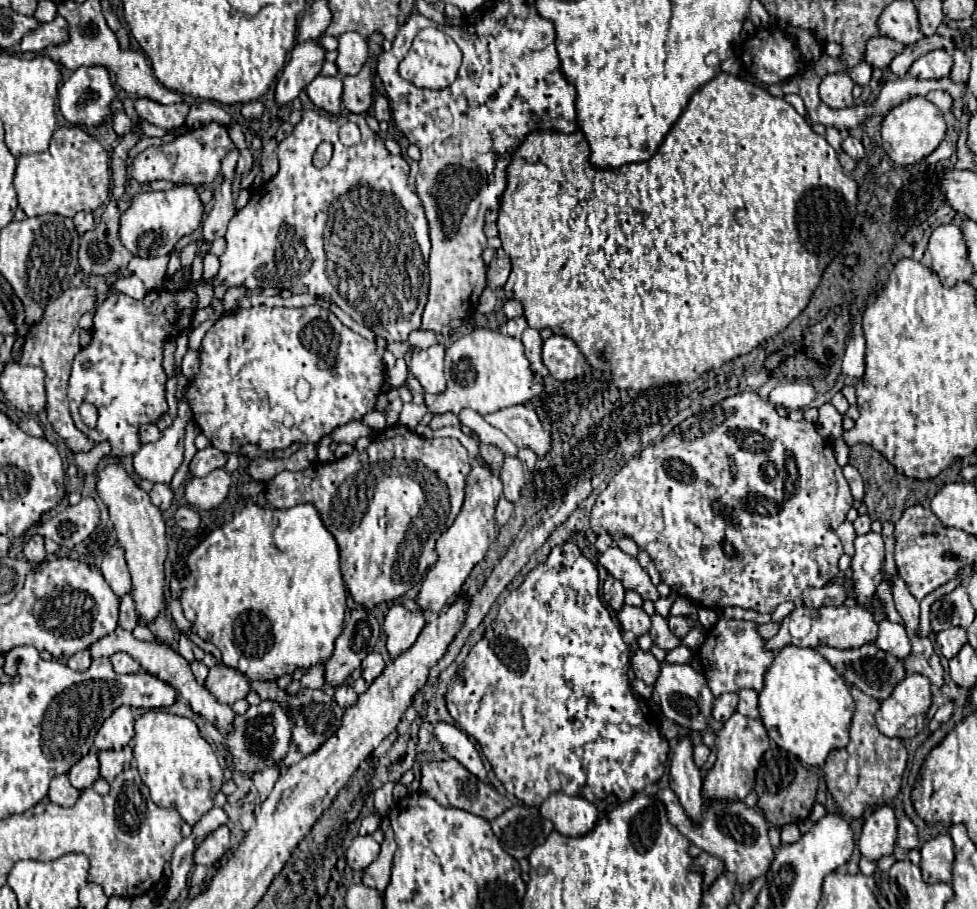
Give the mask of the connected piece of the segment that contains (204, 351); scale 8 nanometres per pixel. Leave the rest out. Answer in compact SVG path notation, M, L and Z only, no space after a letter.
M257 305L221 317L205 333L201 343L201 367L187 387L187 399L195 413L195 423L211 445L227 455L237 455L247 443L253 443L263 451L287 449L291 443L315 445L335 427L361 419L365 413L373 411L383 383L383 351L373 341L367 341L345 327L331 311L321 305L299 309Z

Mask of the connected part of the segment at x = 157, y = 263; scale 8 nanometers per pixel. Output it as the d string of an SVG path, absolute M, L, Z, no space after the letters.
M133 257L127 263L127 269L131 275L137 275L149 291L155 291L155 289L163 289L167 261L169 261L169 257L151 257L151 259Z

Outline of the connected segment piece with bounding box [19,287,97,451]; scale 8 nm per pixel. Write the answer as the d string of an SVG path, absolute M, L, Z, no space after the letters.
M75 287L67 289L63 295L59 295L55 301L51 301L45 309L45 315L39 323L35 323L29 333L25 335L25 345L23 345L23 357L21 365L37 365L45 371L45 389L47 389L47 419L53 425L55 433L65 439L67 447L71 451L91 451L93 443L83 435L75 425L69 415L69 401L67 401L67 381L71 373L71 361L73 357L81 351L79 347L79 319L83 313L93 311L95 307L95 297L97 291L89 287Z

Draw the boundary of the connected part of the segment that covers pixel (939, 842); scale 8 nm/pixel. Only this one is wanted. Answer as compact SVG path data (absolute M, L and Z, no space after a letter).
M939 833L921 847L921 873L925 883L951 883L955 847L949 833Z

